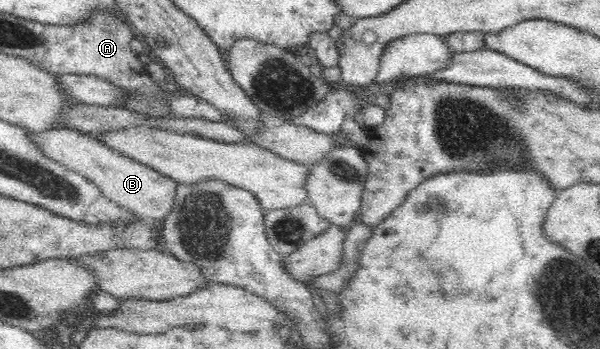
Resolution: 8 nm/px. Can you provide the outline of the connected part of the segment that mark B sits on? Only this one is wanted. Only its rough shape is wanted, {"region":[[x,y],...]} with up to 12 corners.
{"region":[[30,132],[48,159],[139,219],[170,213],[178,182],[91,134]]}

